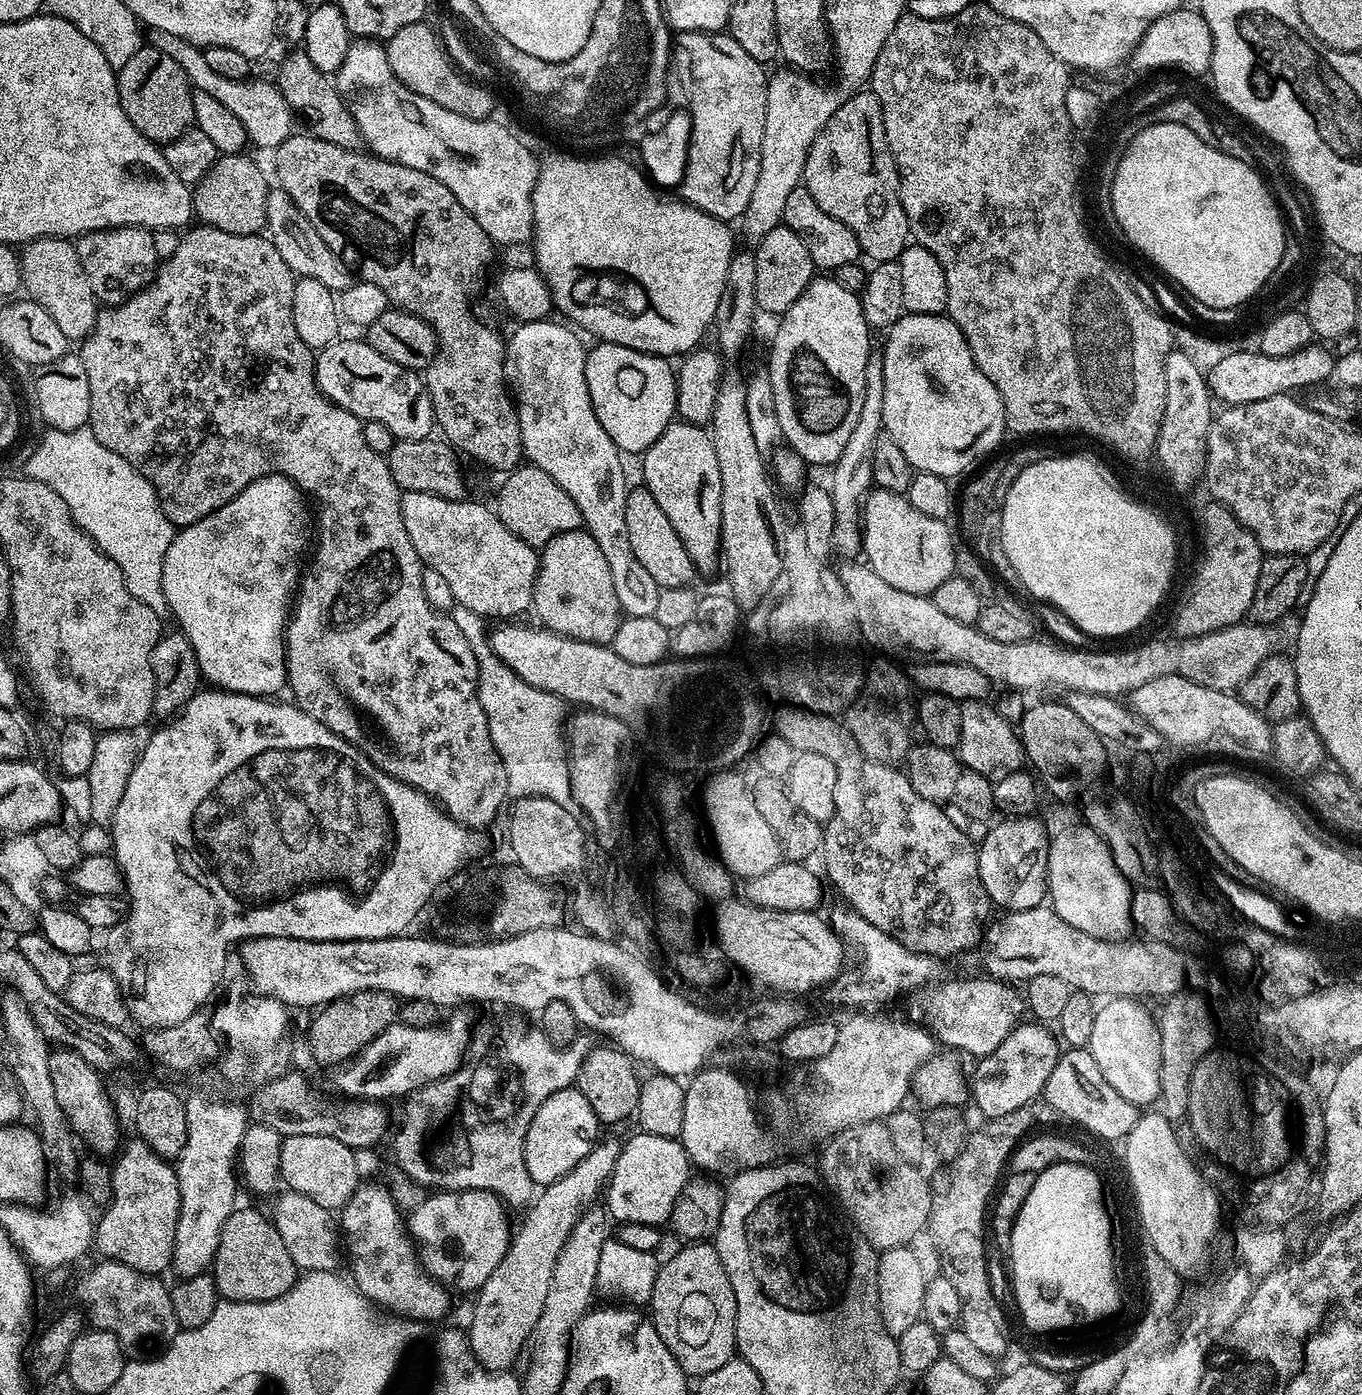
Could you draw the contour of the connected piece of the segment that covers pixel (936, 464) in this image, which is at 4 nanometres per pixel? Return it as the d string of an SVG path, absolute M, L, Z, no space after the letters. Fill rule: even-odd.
M904 314L887 329L886 334L888 334L888 341L882 344L885 364L885 406L882 407L883 431L891 440L898 442L902 454L906 454L906 462L910 462L910 466L916 472L929 472L945 478L953 478L952 476L962 475L967 468L973 467L972 469L975 469L985 459L983 456L987 452L994 451L1003 442L1004 436L1006 437L1006 425L1004 423L1002 398L998 394L994 382L990 382L990 378L986 378L986 374L982 374L982 370L978 370L978 362L974 362L974 354L966 342L962 330L944 314L938 316Z

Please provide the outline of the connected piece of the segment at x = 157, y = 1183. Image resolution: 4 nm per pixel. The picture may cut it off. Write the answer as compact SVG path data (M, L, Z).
M139 1138L123 1145L122 1151L115 1157L112 1169L112 1200L103 1209L104 1212L94 1224L94 1248L101 1252L104 1260L116 1260L119 1264L130 1266L147 1276L160 1276L172 1267L174 1254L174 1234L180 1213L180 1191L175 1167L164 1157L154 1154Z

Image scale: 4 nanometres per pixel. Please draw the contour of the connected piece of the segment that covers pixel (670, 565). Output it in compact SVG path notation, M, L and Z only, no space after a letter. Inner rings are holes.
M638 486L636 489L633 487L626 498L626 534L630 542L630 550L634 550L634 558L642 562L643 568L650 574L650 578L654 578L654 582L660 589L686 588L693 583L692 579L697 579L698 573L682 544L682 539L671 526L661 507L655 502L654 495L645 486Z

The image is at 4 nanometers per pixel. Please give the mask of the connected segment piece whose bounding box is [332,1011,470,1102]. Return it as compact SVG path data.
M455 1012L445 1024L436 1022L429 1028L412 1029L399 1022L391 1024L374 1042L333 1071L336 1072L332 1076L333 1086L344 1098L389 1102L395 1096L403 1098L432 1080L448 1076L464 1059L470 1035L467 1014Z

